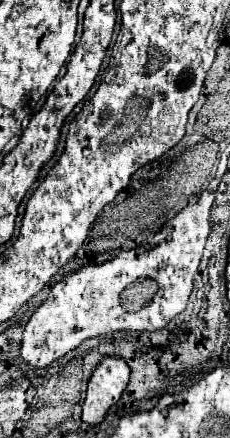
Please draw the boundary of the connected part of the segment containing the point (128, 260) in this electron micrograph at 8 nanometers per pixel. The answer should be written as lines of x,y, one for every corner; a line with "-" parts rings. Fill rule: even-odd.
206,189
202,191
198,203
184,207
174,219
170,219
158,233
144,239
136,249
123,250
106,263
84,265
60,279
52,287
48,299
32,313
24,327
20,345
22,359
36,369
44,369
74,351
82,339
92,339
110,331
164,329
180,311
186,309
192,293
192,281
210,233
212,203
214,191
-
138,279
150,279
156,283
156,291
150,299
140,299
140,293
136,293
136,287
132,287
-
128,287
130,293
126,293
-
64,309
68,317
64,317

